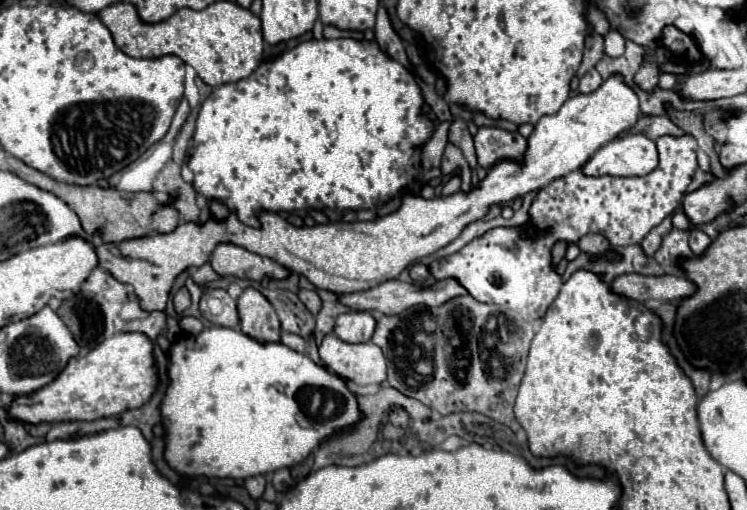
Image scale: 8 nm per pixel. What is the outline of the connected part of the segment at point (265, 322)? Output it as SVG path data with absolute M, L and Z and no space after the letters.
M246 288L238 298L240 328L258 342L280 342L280 320L272 304L254 288Z

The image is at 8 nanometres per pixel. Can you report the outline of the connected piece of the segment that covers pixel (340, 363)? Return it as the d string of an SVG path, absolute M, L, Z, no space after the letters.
M326 334L318 346L324 366L356 384L380 384L386 380L386 358L374 342L348 344L336 334Z

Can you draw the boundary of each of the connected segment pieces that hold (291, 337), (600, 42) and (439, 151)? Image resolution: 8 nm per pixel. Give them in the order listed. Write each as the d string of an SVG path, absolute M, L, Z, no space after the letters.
M287 332L281 333L281 342L298 352L303 352L306 346L305 340L302 337Z
M592 32L586 38L586 50L584 50L582 64L578 68L578 76L584 76L590 68L594 68L602 56L604 56L604 36Z
M440 122L434 136L428 140L428 144L424 146L424 168L438 168L442 154L444 154L444 146L448 144L448 130L450 130L452 122Z

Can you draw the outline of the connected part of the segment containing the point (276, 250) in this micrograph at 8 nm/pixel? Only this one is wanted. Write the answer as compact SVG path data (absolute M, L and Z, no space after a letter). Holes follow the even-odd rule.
M612 74L600 84L598 90L590 94L576 94L568 98L556 114L542 116L528 138L522 162L498 160L498 164L488 170L486 178L480 180L470 192L460 190L432 200L406 192L402 194L402 206L378 220L318 224L314 228L296 228L272 212L264 212L260 216L262 228L242 224L234 212L228 220L208 220L204 226L186 222L178 213L178 228L170 234L152 232L144 238L124 240L116 246L100 244L96 246L96 252L102 268L106 268L116 280L134 286L142 308L148 312L166 310L174 278L190 266L206 264L212 250L220 242L232 242L254 254L266 256L280 266L306 276L316 288L330 290L334 294L360 292L398 278L400 272L416 260L448 246L464 230L464 226L484 218L490 206L520 198L528 192L544 188L572 170L582 168L598 148L630 130L638 118L638 94L624 82L622 74ZM112 250L118 250L122 256L114 256Z

